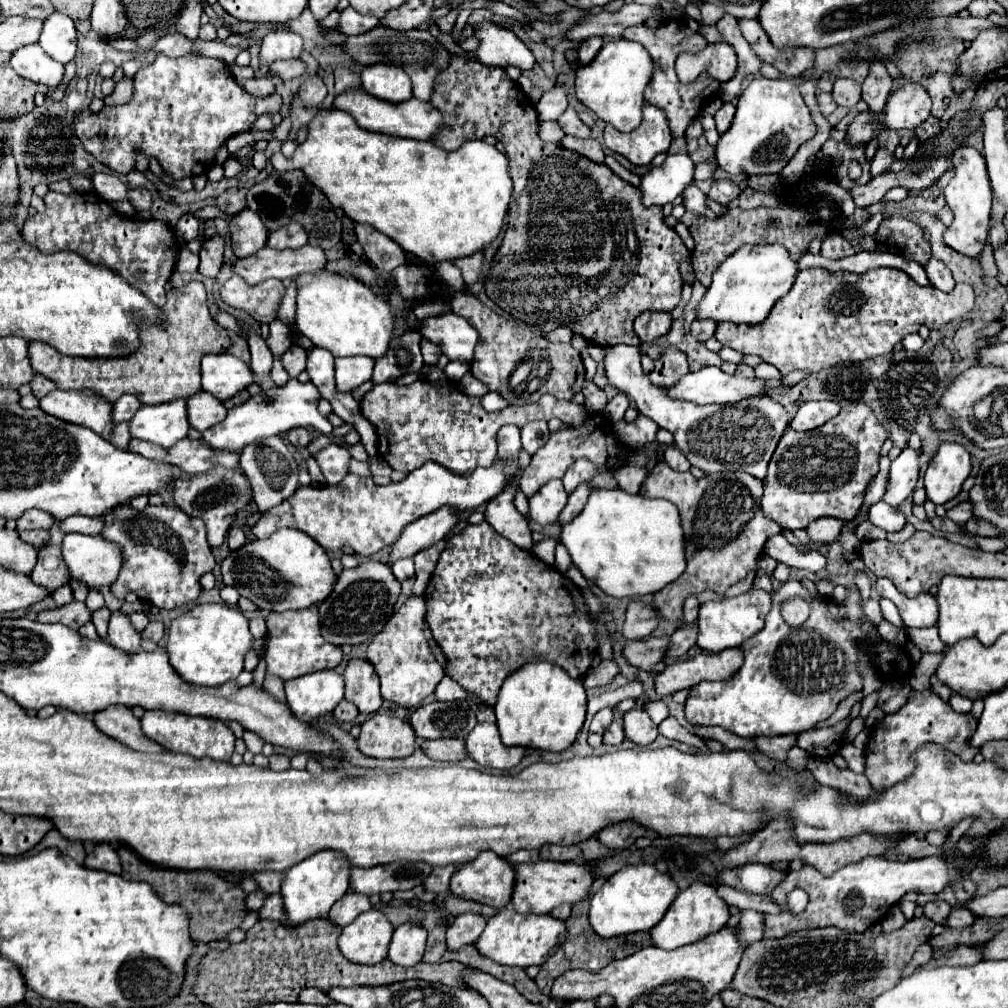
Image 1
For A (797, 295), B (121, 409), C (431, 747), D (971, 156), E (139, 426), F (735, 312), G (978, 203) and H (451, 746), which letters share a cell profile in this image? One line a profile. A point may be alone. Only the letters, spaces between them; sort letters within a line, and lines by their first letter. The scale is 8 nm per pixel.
A
B
C H
D G
E
F

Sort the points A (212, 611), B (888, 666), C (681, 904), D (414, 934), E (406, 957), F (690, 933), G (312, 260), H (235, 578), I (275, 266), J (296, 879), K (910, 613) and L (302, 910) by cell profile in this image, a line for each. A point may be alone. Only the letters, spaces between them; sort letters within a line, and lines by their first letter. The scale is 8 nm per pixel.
A
B
C F
D E
G I
H
J L
K

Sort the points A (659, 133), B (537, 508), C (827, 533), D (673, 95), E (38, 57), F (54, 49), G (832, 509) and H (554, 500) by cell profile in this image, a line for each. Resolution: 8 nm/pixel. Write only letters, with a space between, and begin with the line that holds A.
A
B H
C
D
E
F
G

